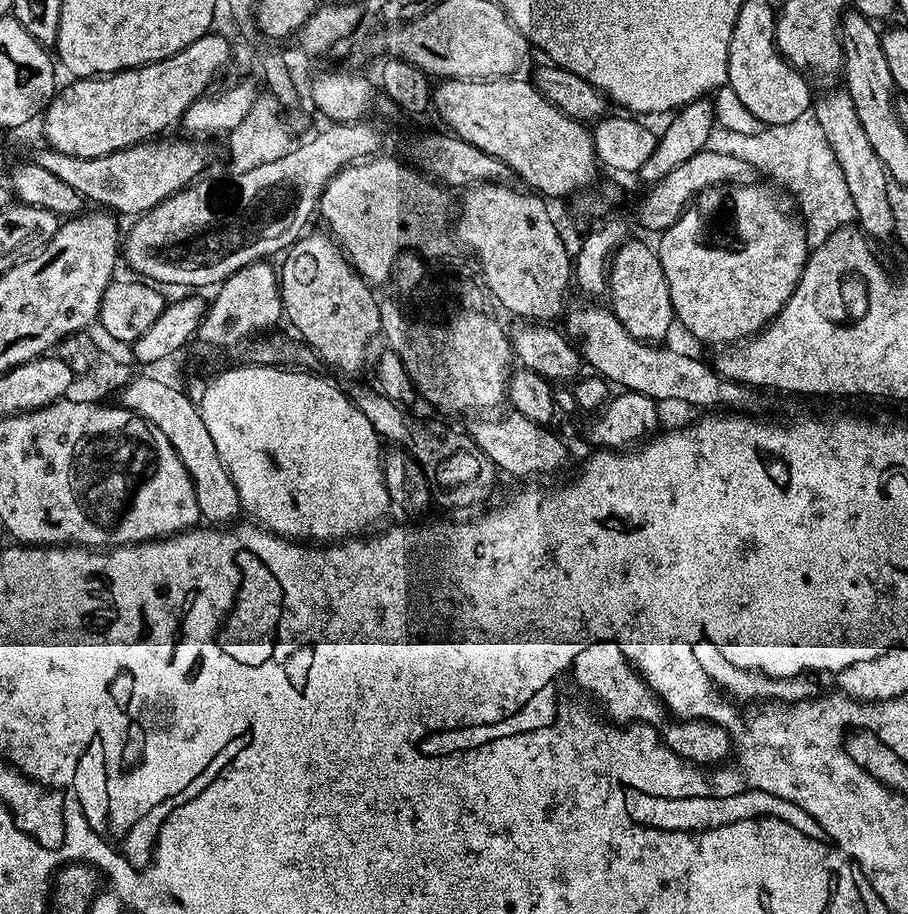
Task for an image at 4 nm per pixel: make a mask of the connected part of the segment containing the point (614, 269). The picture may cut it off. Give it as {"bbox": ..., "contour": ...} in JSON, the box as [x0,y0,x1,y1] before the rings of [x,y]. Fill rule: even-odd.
{"bbox":[607,238,674,342],"contour":[[[628,238],[613,253],[607,270],[607,298],[612,299],[610,311],[630,330],[635,340],[660,342],[674,326],[674,313],[670,302],[670,286],[662,270],[657,249],[640,240]]]}

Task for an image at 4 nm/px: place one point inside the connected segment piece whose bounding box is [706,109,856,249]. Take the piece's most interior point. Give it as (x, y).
(797, 155)

